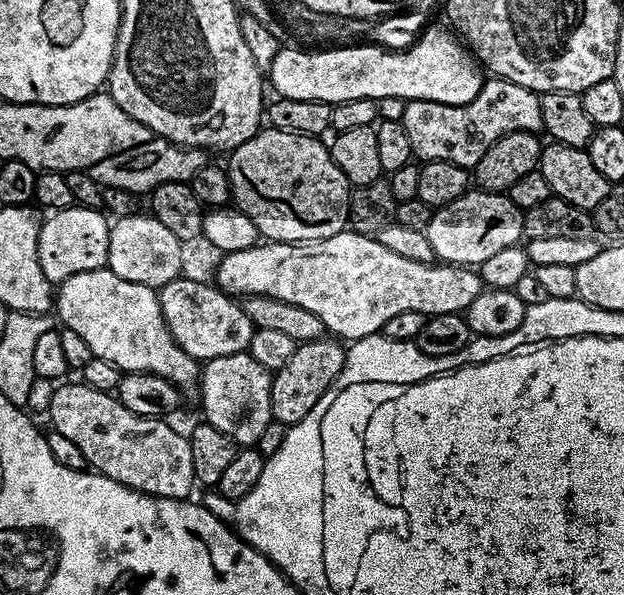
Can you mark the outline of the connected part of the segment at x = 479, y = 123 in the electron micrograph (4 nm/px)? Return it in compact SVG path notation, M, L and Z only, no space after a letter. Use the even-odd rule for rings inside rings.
M487 78L484 79L477 98L473 98L468 104L438 104L432 100L407 101L401 123L405 126L405 134L409 134L412 153L420 161L448 160L457 166L471 170L477 162L481 162L481 154L485 154L485 150L489 150L489 146L497 142L497 138L501 138L505 133L538 133L542 129L543 119L539 97L540 93L529 90L525 86L517 86L508 80Z

